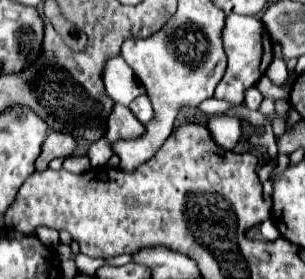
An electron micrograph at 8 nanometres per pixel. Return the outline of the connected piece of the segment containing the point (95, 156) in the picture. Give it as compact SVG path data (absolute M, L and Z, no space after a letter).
M100 138L98 142L94 142L88 150L88 158L92 162L92 166L102 166L108 162L108 158L112 156L114 152L110 150L110 142L106 138Z

